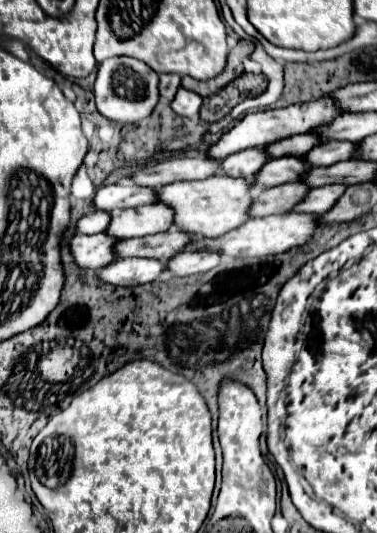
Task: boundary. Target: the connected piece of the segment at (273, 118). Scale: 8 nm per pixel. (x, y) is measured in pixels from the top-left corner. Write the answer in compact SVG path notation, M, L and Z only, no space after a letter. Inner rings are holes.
M321 97L321 99L311 101L311 103L295 103L295 105L289 105L289 107L283 107L283 109L269 109L269 111L249 113L231 131L223 133L221 139L217 143L213 143L207 149L205 155L209 159L217 159L219 161L219 159L225 159L227 155L233 155L233 153L243 151L243 149L267 147L269 143L275 143L279 139L285 139L285 137L291 137L291 135L299 135L299 133L307 133L313 127L329 123L335 117L335 113L337 113L335 103L329 97Z

